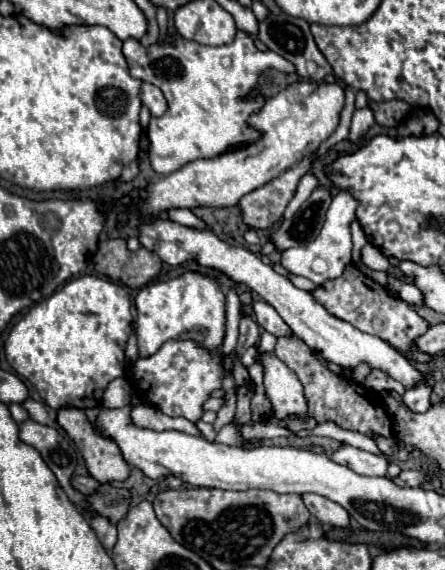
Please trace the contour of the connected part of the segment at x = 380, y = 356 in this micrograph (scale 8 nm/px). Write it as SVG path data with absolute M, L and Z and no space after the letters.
M148 220L140 226L140 244L152 252L156 252L164 262L178 266L184 264L186 260L194 258L198 264L202 266L210 266L214 270L220 270L224 274L228 274L234 282L242 282L246 284L250 290L258 292L262 300L266 300L280 316L282 320L292 328L292 332L304 340L318 356L328 358L330 362L342 366L342 368L356 368L358 364L366 362L372 370L382 370L386 372L390 378L394 378L396 382L400 382L406 390L418 386L420 382L424 382L422 372L418 372L398 350L394 350L390 344L386 344L384 340L360 332L358 328L354 328L352 324L328 314L324 310L324 306L320 306L310 292L304 292L300 288L296 288L288 278L276 274L272 270L272 266L266 266L256 254L252 254L246 248L238 248L232 244L226 244L224 240L220 240L214 232L202 232L196 228L186 228L182 224L176 224L172 220Z

